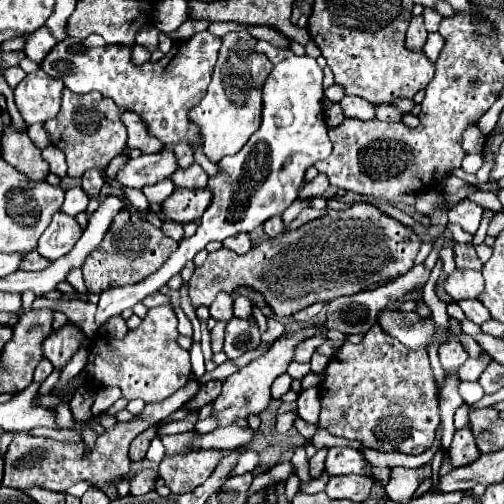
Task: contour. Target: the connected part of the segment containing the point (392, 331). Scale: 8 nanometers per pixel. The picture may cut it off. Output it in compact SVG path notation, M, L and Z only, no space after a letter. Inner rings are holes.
M383 312L379 316L379 326L385 330L385 334L401 340L409 348L427 348L429 338L435 332L433 318L421 320L415 312Z

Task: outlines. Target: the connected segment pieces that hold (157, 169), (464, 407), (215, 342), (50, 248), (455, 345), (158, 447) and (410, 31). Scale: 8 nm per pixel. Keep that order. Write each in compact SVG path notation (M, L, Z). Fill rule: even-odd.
M171 148L157 154L141 154L139 158L129 158L125 166L117 172L117 182L129 188L143 188L145 184L169 178L177 170L177 158Z
M463 403L455 412L454 415L454 426L456 430L459 430L465 426L465 424L468 424L469 419L469 412L470 407L466 403Z
M217 322L211 330L211 348L213 352L220 352L223 349L226 325L227 322Z
M59 210L53 214L49 228L39 238L37 252L43 258L53 262L55 258L61 258L63 254L67 254L75 246L79 234L81 234L81 226L77 224L77 220Z
M451 334L451 338L447 338L447 342L443 342L443 346L439 346L439 358L441 358L441 366L447 372L457 372L459 366L469 358L463 344L459 342L459 338L455 334Z
M155 436L155 438L151 440L151 446L149 446L149 450L147 450L147 460L151 460L151 462L159 464L159 462L163 460L163 454L165 454L165 448L163 448L161 440Z
M413 16L409 28L407 28L407 38L405 38L405 46L409 50L423 50L427 40L427 30L423 24L423 16Z

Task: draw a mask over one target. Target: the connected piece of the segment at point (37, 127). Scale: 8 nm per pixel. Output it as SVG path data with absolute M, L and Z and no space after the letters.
M42 123L33 124L28 127L28 135L39 149L43 150L51 144L47 132Z

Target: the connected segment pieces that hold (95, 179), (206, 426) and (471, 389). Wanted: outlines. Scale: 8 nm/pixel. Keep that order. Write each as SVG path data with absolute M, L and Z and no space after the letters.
M91 168L82 176L84 177L83 188L89 194L89 198L97 198L101 192L103 182L103 174L107 168Z
M215 416L199 420L195 424L194 432L198 434L204 434L213 431L218 427L218 419Z
M459 382L459 394L467 404L477 404L485 395L477 382Z

